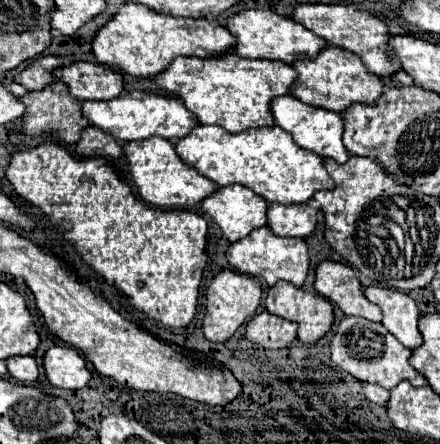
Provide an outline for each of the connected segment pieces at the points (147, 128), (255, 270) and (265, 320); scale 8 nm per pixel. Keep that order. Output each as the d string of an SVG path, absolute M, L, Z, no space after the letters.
M128 92L108 102L86 100L82 108L84 108L84 116L90 120L92 126L112 134L122 144L132 140L144 140L150 136L162 136L174 142L184 138L188 132L192 132L194 126L200 126L196 116L192 116L192 112L188 112L188 108L180 104L180 98L164 96L158 92Z
M268 226L256 228L246 238L234 242L228 248L226 258L238 272L254 276L254 278L262 278L262 280L266 280L268 286L274 286L278 280L286 280L300 288L310 270L310 254L308 254L306 242L302 238L276 236L276 234L272 234L272 230Z
M264 310L248 322L246 338L262 348L286 348L296 338L296 330L296 322L288 322Z

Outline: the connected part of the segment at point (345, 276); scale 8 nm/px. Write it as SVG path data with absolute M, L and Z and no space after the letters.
M322 262L316 268L316 290L338 304L338 308L346 316L360 316L372 322L382 320L382 312L378 306L370 304L362 292L362 284L356 278L356 272L340 262Z

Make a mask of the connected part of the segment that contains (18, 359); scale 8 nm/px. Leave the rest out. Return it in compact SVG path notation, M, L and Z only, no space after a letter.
M12 356L12 358L8 358L8 370L20 382L36 382L40 376L34 356Z

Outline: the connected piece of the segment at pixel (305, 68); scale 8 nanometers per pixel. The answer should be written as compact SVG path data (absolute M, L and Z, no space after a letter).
M338 46L324 48L316 60L298 60L292 66L298 72L298 82L292 88L292 96L316 108L344 112L352 104L376 104L384 92L382 80L376 74L364 70L360 56Z

